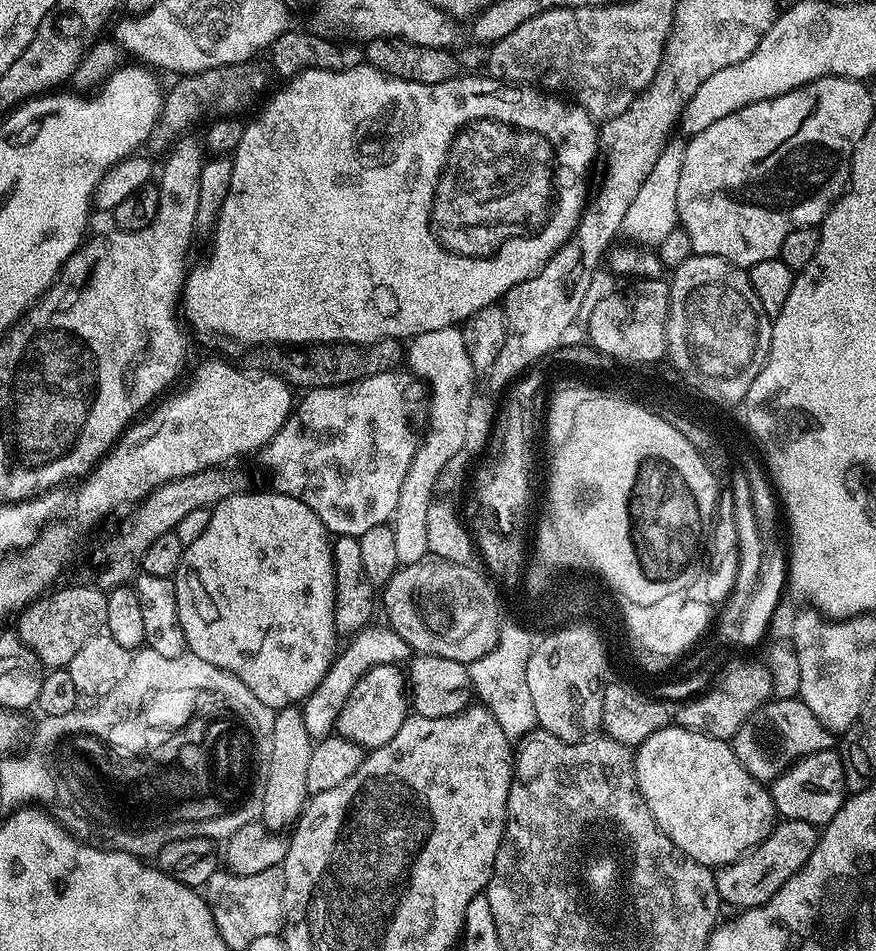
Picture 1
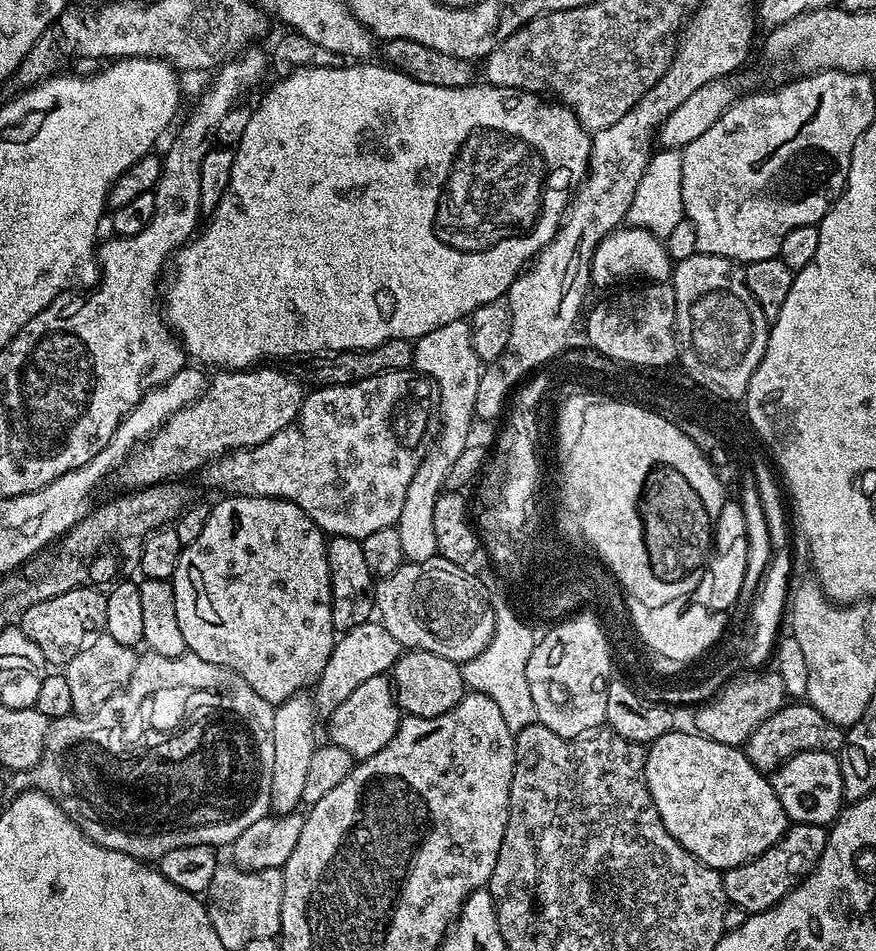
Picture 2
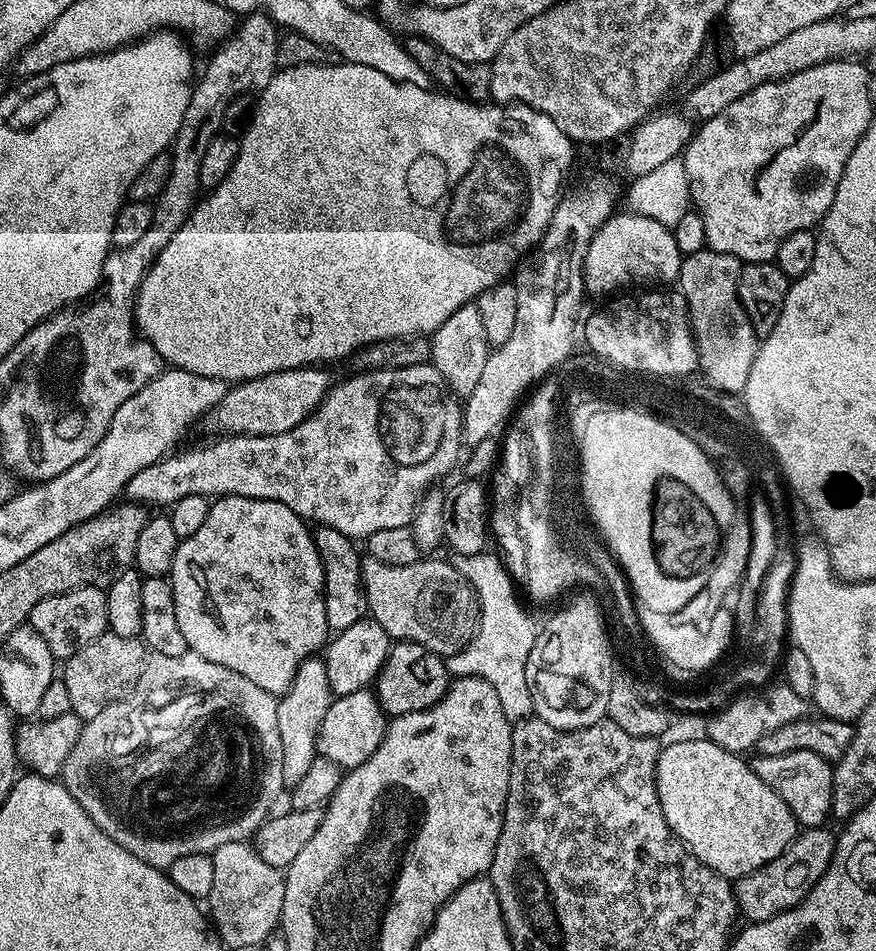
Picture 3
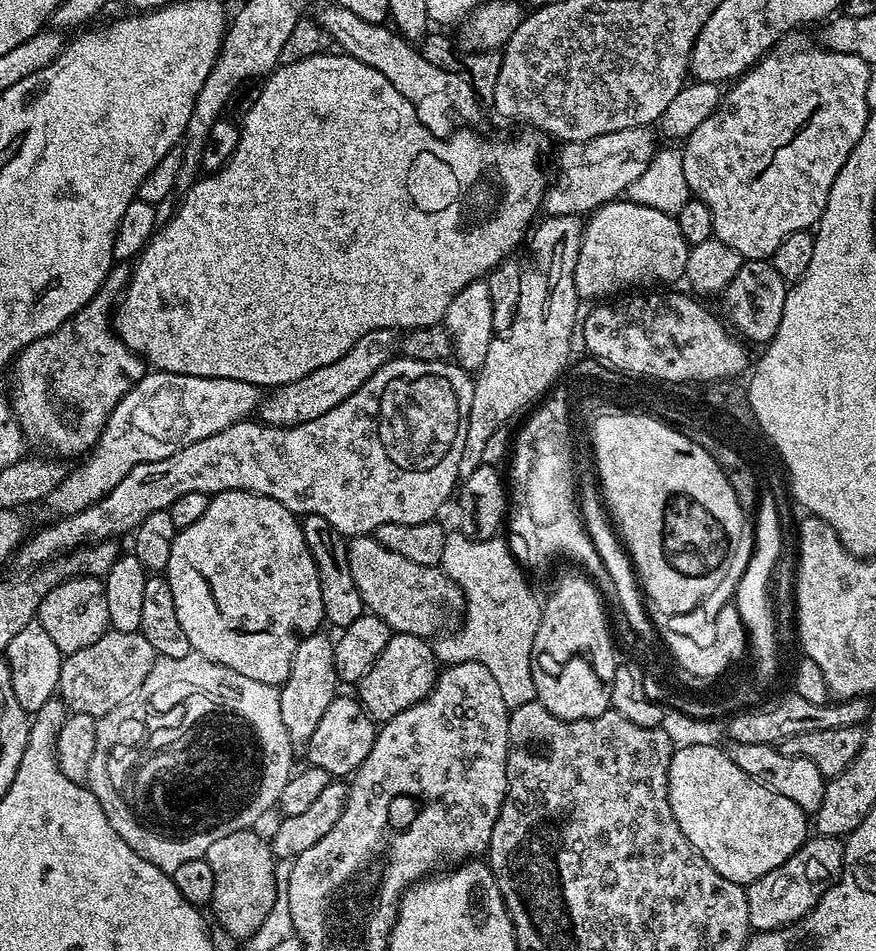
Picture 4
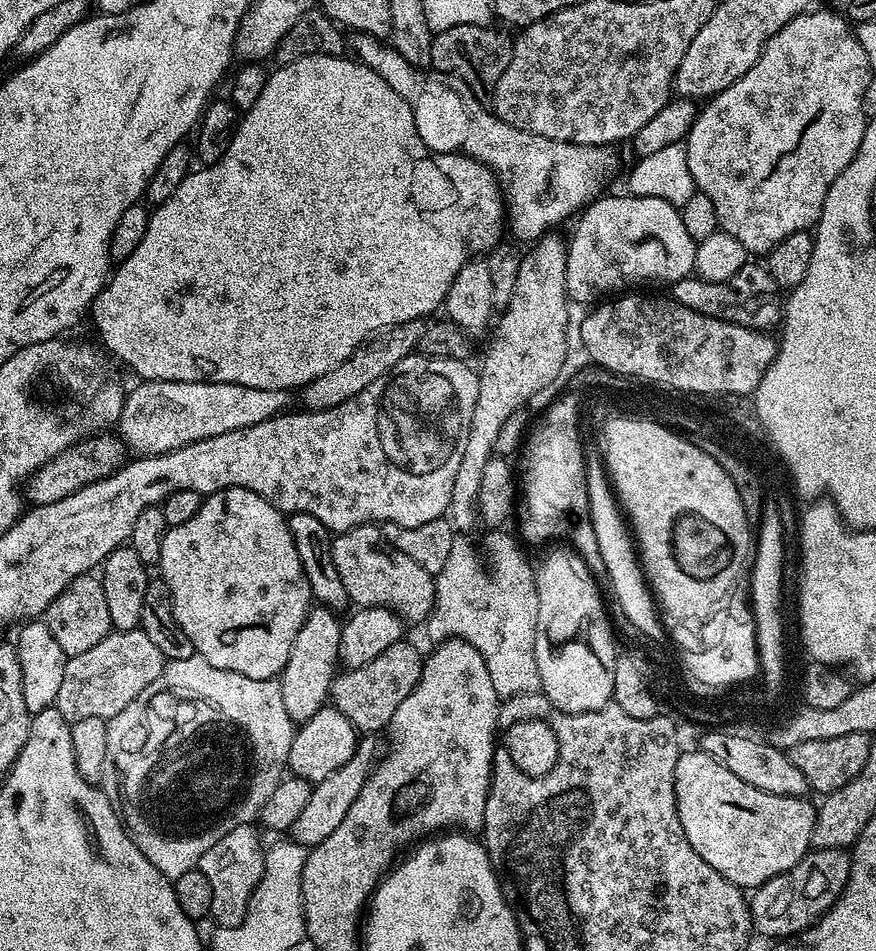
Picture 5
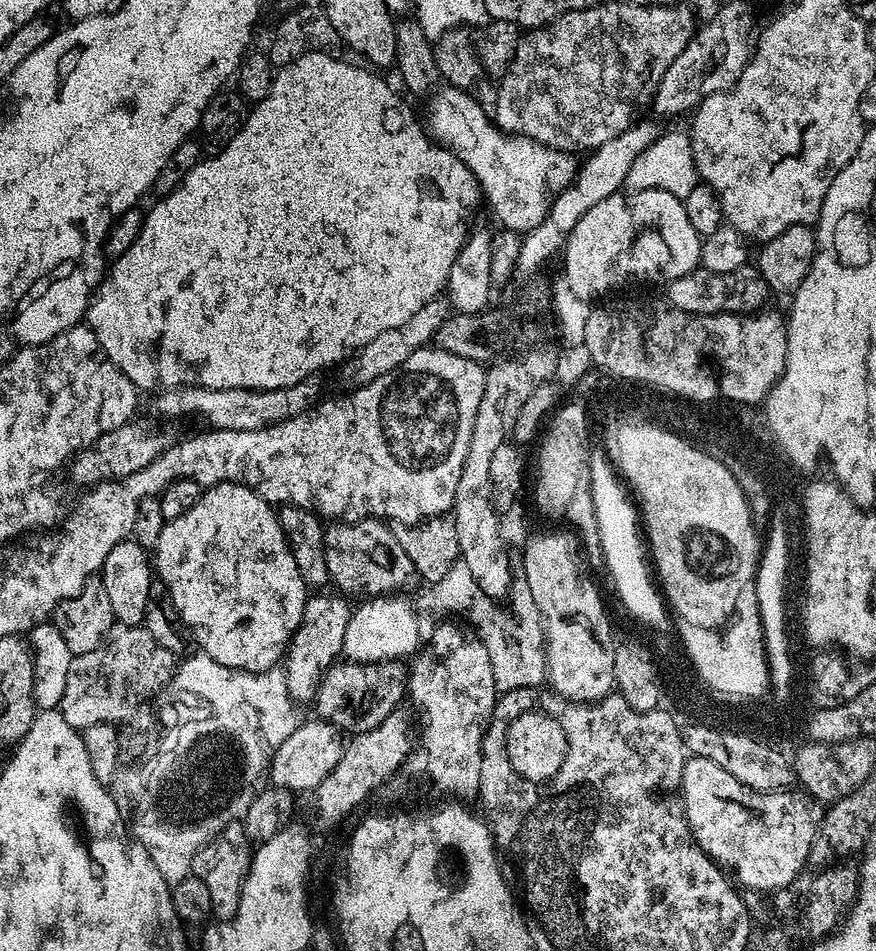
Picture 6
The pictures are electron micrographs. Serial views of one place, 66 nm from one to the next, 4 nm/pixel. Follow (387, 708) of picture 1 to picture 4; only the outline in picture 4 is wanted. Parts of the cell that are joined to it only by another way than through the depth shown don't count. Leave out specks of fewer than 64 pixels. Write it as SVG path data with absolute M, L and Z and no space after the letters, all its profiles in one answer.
M344 694L337 695L336 700L326 706L326 714L322 714L318 726L314 726L314 734L310 734L306 745L307 763L311 767L326 770L332 778L351 777L352 773L362 766L366 754L370 754L377 731L377 721L360 707L359 699L352 697L351 700Z

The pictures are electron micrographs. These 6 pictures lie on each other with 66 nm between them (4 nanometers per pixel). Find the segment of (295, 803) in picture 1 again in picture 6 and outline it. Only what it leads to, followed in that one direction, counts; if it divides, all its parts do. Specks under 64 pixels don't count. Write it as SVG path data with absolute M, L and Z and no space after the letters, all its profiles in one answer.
M328 590L309 595L306 610L302 610L302 622L288 643L282 667L286 674L290 698L300 706L311 705L315 701L322 678L328 673L328 669L337 663L338 657L344 651L346 626L350 626L353 605L343 595L335 595L331 596Z

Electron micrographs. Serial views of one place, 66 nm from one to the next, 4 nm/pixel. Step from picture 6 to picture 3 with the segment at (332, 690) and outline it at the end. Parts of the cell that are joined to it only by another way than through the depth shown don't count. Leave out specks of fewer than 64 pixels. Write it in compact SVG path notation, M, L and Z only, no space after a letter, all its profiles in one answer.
M409 640L393 643L382 670L376 675L374 691L380 708L389 717L426 710L446 694L450 683L448 665L436 652Z

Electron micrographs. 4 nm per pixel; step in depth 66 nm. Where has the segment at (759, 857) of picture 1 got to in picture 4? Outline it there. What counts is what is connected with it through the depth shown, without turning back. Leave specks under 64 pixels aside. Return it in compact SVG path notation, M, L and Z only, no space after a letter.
M809 835L804 844L782 866L762 874L746 888L748 927L756 932L784 928L804 919L805 914L822 898L824 891L838 879L844 868L844 840L834 836Z

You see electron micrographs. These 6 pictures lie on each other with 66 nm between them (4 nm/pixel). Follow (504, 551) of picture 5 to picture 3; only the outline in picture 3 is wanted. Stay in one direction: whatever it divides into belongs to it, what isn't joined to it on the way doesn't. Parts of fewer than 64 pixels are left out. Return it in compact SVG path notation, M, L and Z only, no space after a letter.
M495 551L460 556L458 567L476 591L480 601L480 622L472 641L462 651L447 657L449 673L456 678L477 676L490 682L498 694L498 702L502 702L506 718L513 722L524 720L533 715L530 686L526 686L526 658L530 658L530 650L536 641L538 624L528 617L527 610L516 601L517 585Z

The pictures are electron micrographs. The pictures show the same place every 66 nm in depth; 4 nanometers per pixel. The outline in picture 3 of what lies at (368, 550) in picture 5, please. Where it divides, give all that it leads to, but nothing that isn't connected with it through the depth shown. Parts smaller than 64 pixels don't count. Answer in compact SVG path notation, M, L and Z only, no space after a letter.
M368 558L361 563L360 570L371 619L376 620L378 626L382 626L382 630L386 630L393 641L409 640L447 658L462 651L472 641L480 622L480 601L471 582L461 574L455 563L447 564L444 560L432 559L436 558L421 558L406 566L390 566L386 562Z

